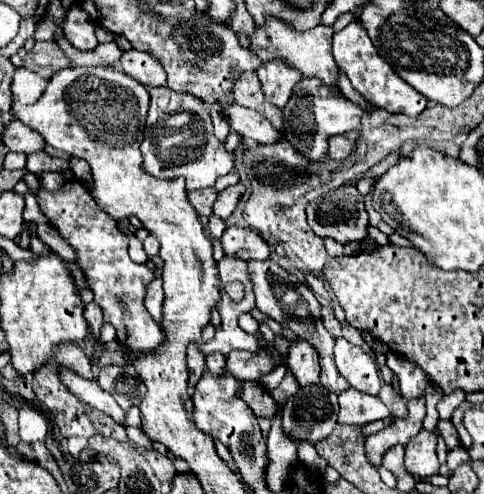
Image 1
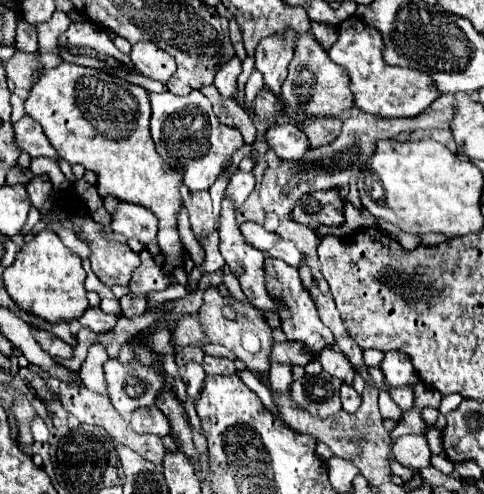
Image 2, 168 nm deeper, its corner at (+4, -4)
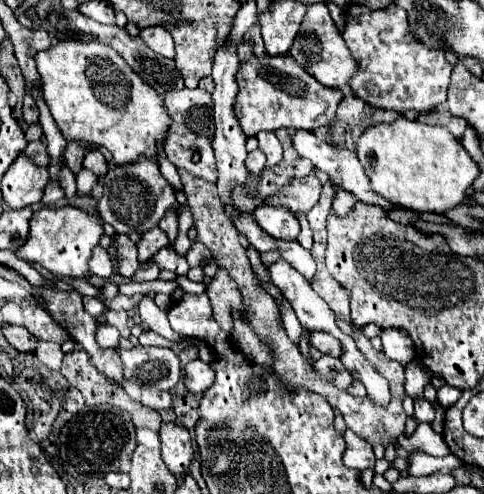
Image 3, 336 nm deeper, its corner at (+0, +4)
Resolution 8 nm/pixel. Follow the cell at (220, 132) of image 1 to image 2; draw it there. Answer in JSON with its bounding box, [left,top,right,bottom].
[215,56,241,98]

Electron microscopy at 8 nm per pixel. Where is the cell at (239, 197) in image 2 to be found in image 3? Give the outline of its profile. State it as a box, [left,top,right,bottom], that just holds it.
[245,150,265,174]

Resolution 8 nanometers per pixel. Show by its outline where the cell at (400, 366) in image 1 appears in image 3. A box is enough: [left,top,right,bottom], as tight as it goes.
[381,330,415,364]

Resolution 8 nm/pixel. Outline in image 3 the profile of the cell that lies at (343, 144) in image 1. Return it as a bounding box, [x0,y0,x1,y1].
[235,56,343,136]

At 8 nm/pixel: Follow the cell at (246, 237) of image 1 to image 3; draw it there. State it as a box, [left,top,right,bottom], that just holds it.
[253,204,301,242]

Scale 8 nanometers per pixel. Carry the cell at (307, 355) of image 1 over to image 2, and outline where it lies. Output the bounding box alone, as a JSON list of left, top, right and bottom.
[265,256,333,352]

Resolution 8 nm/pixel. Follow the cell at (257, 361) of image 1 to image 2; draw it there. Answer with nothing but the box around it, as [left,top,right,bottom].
[271,340,317,366]

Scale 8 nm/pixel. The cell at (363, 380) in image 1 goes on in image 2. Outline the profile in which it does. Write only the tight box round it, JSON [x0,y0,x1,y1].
[319,348,355,384]

